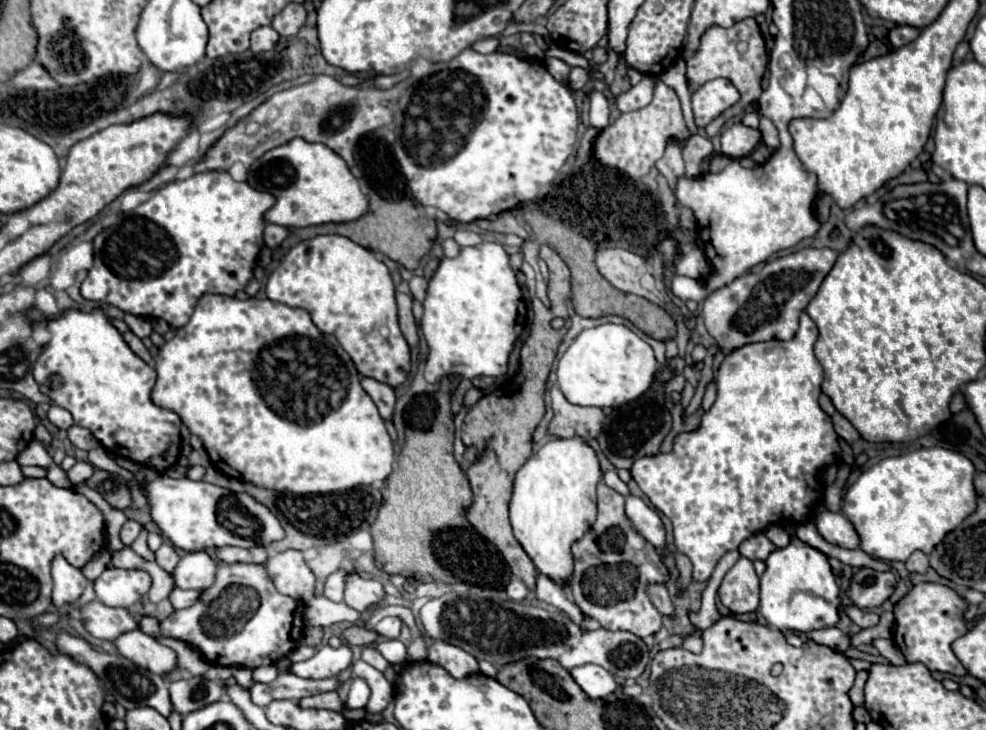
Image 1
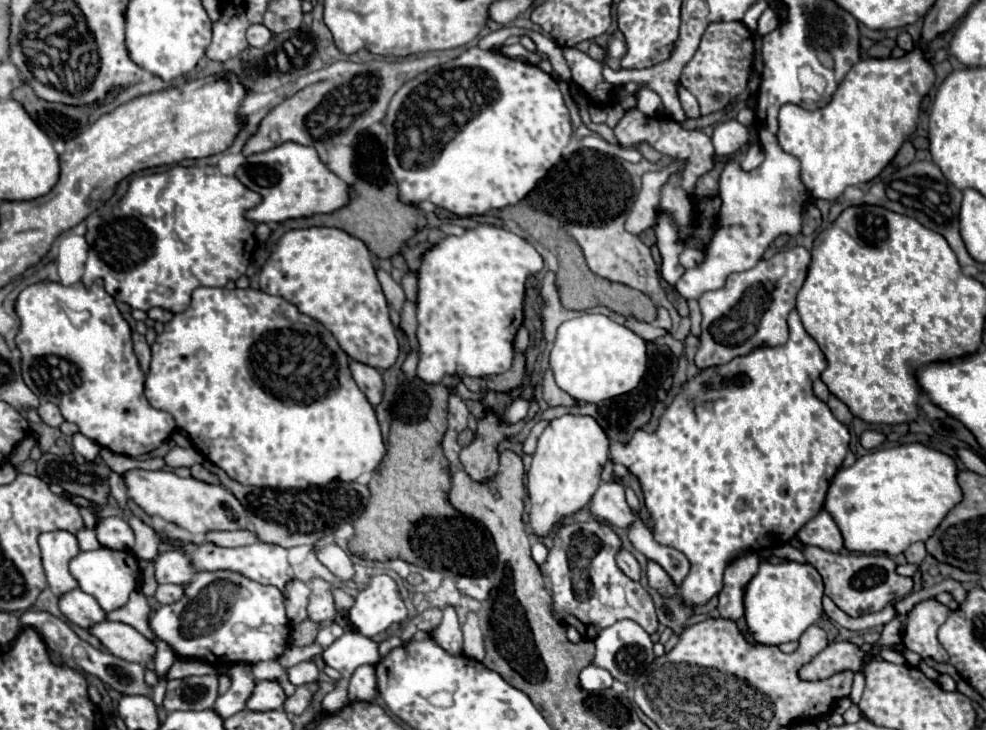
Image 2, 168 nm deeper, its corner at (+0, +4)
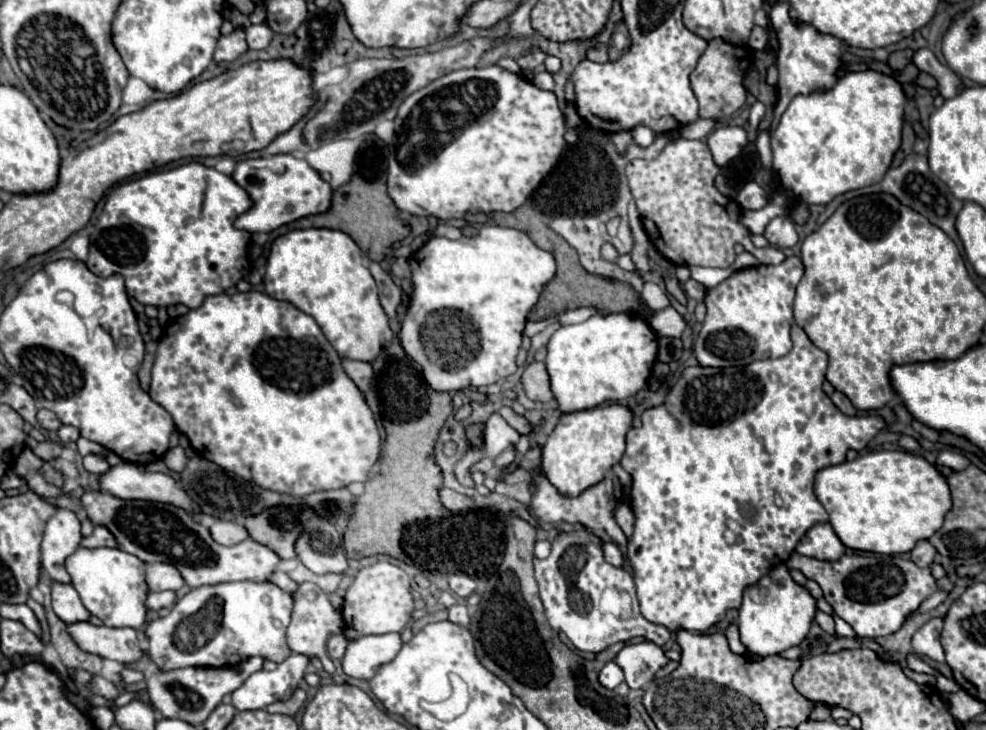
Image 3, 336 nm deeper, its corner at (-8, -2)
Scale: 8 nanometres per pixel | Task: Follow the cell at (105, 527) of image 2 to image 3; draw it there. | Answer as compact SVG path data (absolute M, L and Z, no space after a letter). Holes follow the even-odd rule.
M95 526L93 534L89 538L83 538L81 546L85 546L85 548L99 548L99 546L117 548L115 536L111 536L111 532L107 532L107 528L103 528L103 526Z

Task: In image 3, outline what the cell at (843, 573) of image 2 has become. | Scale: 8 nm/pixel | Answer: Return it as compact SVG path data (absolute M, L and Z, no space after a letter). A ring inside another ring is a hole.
M793 552L785 562L789 568L801 570L807 578L813 578L823 588L825 600L835 608L835 612L851 624L857 636L875 638L887 636L901 628L905 618L937 590L935 578L929 568L919 568L915 562L901 556L885 554L851 554L841 556L835 562L815 560L809 556L799 556Z

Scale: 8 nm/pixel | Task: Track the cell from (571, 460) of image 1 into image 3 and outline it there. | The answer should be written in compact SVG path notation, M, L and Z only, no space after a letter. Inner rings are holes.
M617 404L595 408L591 412L563 414L543 448L545 478L557 492L563 492L563 496L579 496L579 492L605 480L625 452L625 434L631 428L631 418L633 414Z

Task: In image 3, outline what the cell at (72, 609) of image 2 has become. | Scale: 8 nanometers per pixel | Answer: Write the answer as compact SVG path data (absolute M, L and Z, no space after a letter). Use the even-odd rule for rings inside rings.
M53 582L51 586L51 598L53 598L53 610L65 624L75 622L87 622L91 618L91 612L83 608L83 602L79 600L79 594L69 584Z

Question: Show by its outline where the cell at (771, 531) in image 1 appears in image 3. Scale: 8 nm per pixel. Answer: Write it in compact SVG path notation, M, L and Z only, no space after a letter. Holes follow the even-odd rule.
M905 450L869 452L853 462L823 468L815 484L839 540L861 552L905 554L919 540L929 540L951 510L947 478L923 456Z

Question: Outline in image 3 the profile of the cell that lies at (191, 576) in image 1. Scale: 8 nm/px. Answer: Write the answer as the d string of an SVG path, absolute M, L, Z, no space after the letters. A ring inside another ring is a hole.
M147 564L147 586L151 592L181 590L185 580L173 564Z

